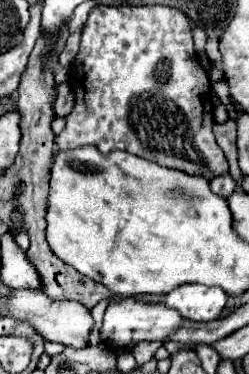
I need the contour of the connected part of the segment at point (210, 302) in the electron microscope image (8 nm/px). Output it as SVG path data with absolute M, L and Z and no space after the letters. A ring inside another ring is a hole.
M182 285L166 295L168 307L176 309L190 321L214 321L222 315L226 305L226 293L220 287Z

